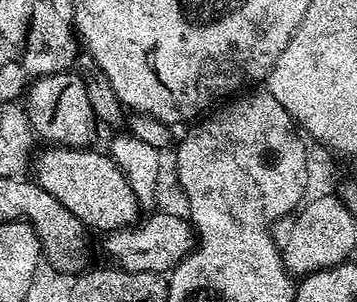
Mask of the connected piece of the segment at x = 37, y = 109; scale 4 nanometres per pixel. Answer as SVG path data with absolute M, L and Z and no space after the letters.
M76 71L51 73L32 82L26 90L26 108L32 124L32 132L44 143L66 145L70 149L82 149L93 144L92 136L98 130L98 118L90 105L90 95L83 76Z

